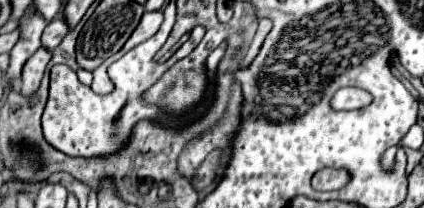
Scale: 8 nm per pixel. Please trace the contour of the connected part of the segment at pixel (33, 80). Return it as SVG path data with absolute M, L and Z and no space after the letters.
M38 49L38 53L34 53L26 61L24 71L22 71L22 85L20 85L22 95L30 97L30 93L38 91L38 85L44 77L44 71L46 71L48 63L50 63L50 51L46 51L46 49Z

